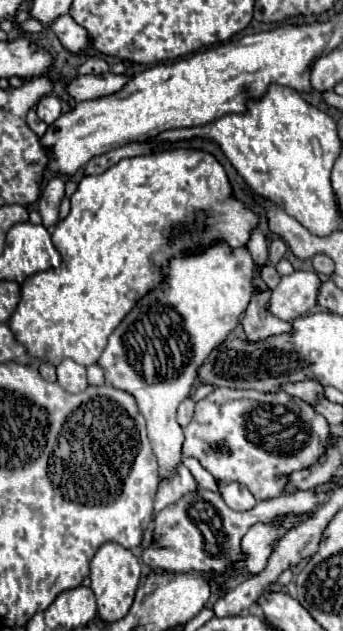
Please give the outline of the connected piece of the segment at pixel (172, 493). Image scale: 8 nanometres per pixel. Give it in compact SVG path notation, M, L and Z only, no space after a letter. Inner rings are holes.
M179 464L177 468L177 476L169 478L169 480L161 480L159 484L159 490L157 490L157 498L155 498L155 508L153 508L153 516L159 514L165 506L169 504L175 504L179 498L183 498L185 494L197 490L197 482L193 478L193 474L183 466Z

